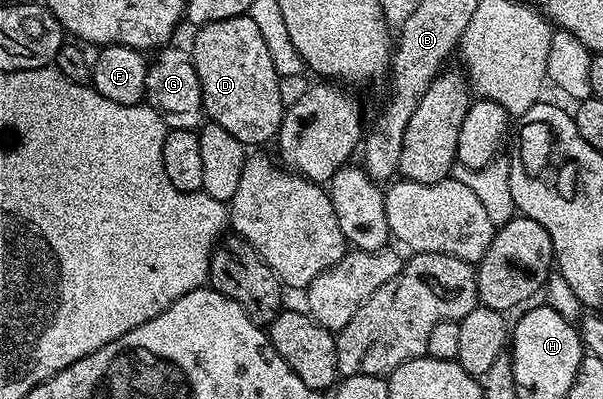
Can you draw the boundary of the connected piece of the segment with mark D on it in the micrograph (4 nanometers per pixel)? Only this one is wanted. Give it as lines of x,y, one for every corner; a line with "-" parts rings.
252,16
214,21
199,28
195,34
190,52
201,85
203,114
249,148
259,148
256,147
259,143
271,144
284,120
286,98
280,92
282,78
275,71
270,51

